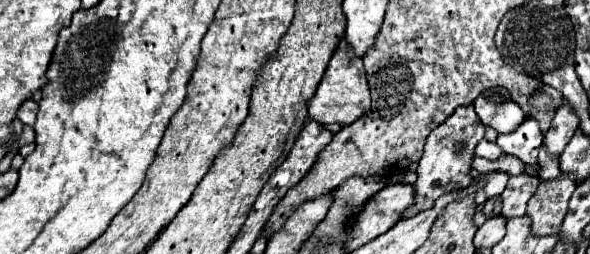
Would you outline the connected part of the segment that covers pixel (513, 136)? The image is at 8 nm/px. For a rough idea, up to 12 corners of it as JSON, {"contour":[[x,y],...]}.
{"contour":[[527,118],[497,146],[527,166],[539,166],[539,122]]}

